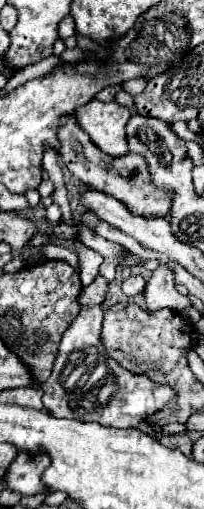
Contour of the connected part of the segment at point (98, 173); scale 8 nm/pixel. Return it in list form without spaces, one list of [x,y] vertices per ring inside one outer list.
[[[74,118],[64,120],[64,126],[58,130],[58,138],[62,142],[60,158],[64,160],[68,170],[74,176],[78,176],[82,182],[90,184],[94,190],[100,190],[100,192],[106,192],[108,196],[118,198],[134,214],[140,214],[144,218],[166,216],[170,212],[172,192],[160,190],[158,186],[152,186],[152,182],[148,182],[148,164],[144,162],[144,158],[140,158],[140,154],[128,154],[122,158],[106,156],[104,152],[100,152],[100,148],[92,144],[88,134],[84,134],[84,130],[76,124]]]

